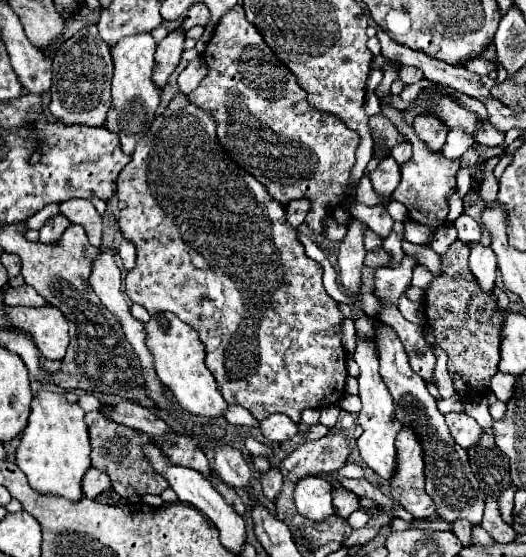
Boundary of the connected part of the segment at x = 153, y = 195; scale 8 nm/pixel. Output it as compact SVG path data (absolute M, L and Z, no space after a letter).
M176 94L162 116L154 118L146 136L136 144L132 162L118 176L118 198L126 202L126 208L118 216L118 226L124 238L132 240L136 246L136 266L126 276L126 296L130 302L144 306L150 314L154 312L172 312L182 322L190 324L206 346L206 368L216 378L218 390L228 404L238 404L252 412L256 420L264 420L270 414L286 414L292 422L300 422L300 414L306 408L324 408L338 404L346 394L346 352L342 348L342 320L344 314L338 310L338 302L332 300L322 284L322 266L310 260L304 252L304 246L296 238L296 228L286 222L286 212L280 202L276 202L268 190L246 170L236 166L226 154L222 144L216 138L214 118L190 104L188 96Z

